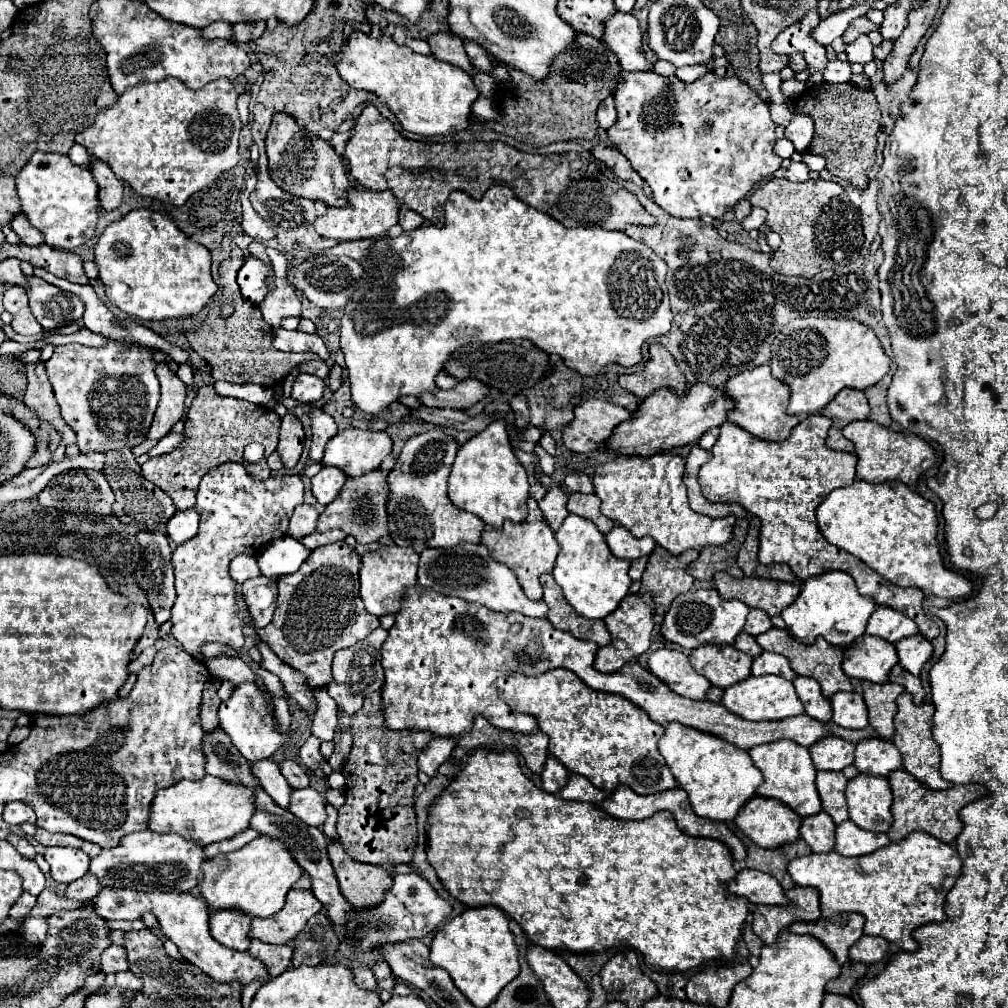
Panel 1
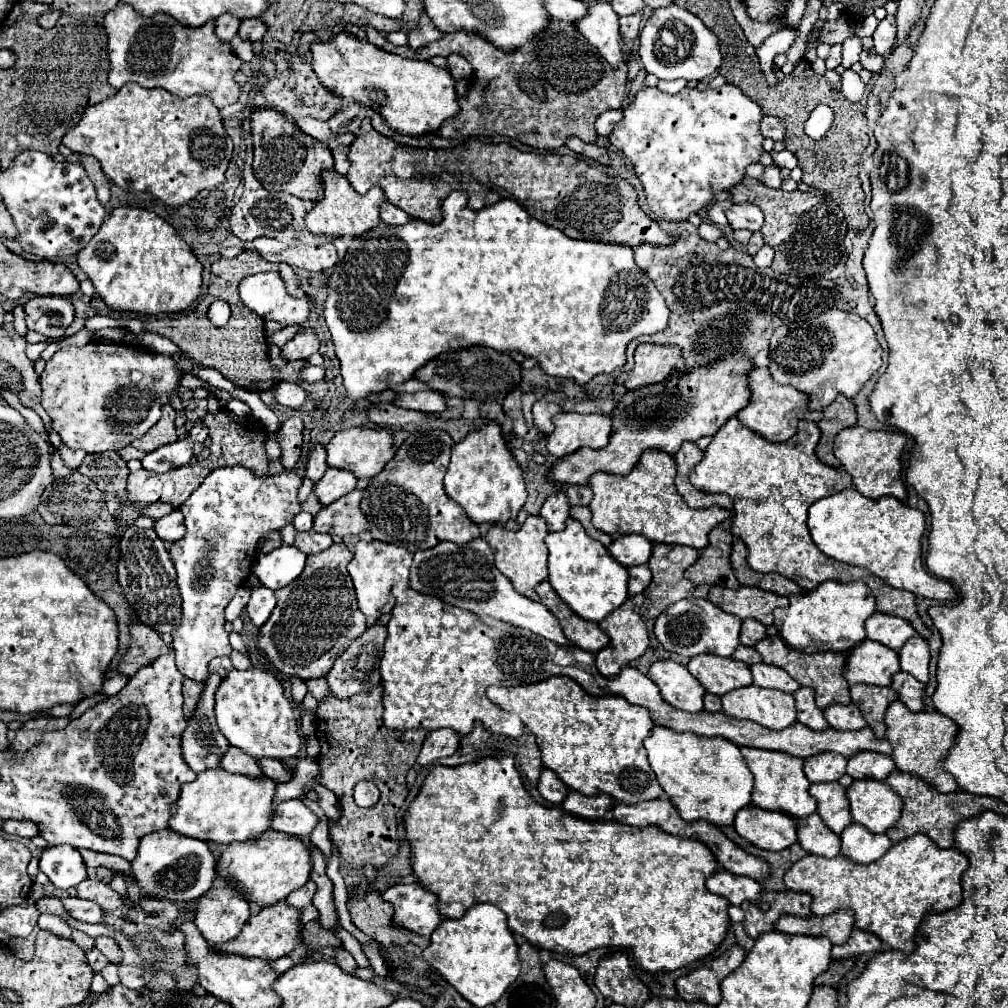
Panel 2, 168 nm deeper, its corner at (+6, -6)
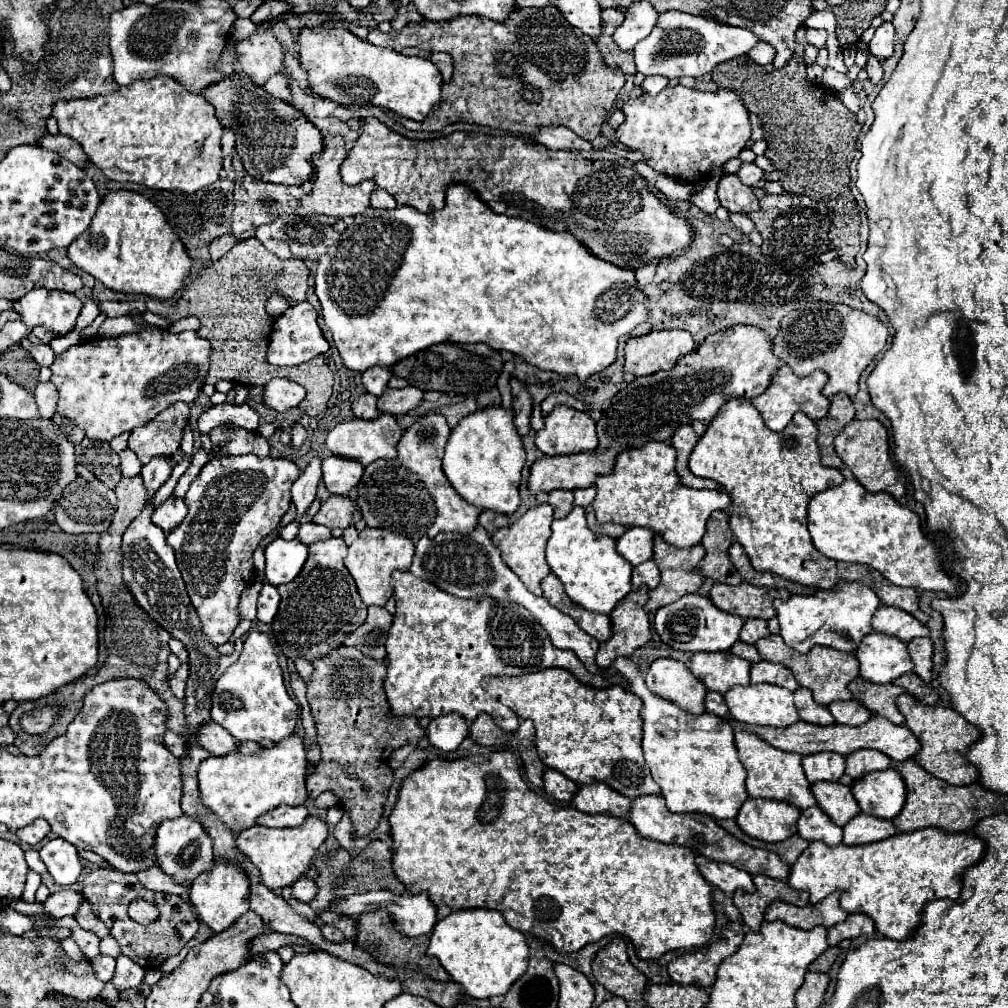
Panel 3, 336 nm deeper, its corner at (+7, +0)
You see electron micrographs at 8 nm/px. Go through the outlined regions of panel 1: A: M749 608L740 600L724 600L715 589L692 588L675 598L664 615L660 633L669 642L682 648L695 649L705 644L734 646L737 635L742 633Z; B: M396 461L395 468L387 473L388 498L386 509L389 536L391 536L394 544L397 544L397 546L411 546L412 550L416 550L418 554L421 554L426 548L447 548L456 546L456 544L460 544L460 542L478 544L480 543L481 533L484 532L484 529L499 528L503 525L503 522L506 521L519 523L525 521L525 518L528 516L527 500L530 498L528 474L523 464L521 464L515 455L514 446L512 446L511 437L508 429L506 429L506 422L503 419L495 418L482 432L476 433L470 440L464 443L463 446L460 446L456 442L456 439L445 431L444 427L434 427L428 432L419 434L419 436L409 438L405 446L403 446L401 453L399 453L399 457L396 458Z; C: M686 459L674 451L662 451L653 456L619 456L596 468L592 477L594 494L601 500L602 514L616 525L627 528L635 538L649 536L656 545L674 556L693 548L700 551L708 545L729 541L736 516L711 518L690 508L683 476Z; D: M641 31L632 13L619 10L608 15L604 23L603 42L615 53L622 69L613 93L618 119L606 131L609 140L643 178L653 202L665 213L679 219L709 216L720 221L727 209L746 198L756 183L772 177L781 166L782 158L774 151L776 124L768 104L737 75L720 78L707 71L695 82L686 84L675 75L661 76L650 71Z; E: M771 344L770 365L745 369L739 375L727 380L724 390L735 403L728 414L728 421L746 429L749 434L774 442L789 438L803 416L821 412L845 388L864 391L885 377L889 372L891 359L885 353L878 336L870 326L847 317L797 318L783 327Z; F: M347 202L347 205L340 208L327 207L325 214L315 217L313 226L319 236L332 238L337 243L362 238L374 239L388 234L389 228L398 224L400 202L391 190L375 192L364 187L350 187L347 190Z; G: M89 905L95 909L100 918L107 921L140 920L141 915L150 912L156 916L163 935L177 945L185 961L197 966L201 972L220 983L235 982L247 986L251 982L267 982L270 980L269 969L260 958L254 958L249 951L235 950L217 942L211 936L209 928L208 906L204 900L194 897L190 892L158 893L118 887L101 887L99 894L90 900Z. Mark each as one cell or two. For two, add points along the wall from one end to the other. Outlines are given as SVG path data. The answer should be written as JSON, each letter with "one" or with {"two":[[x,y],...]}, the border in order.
{"A":"one","B":{"two":[[460,446],[447,476],[447,495],[453,504],[463,510],[474,513],[487,527]]},"C":"one","D":{"two":[[622,69],[632,72],[649,71]]},"E":{"two":[[770,365],[771,373],[789,388],[789,401],[786,411],[802,416]]},"F":"one","G":"one"}

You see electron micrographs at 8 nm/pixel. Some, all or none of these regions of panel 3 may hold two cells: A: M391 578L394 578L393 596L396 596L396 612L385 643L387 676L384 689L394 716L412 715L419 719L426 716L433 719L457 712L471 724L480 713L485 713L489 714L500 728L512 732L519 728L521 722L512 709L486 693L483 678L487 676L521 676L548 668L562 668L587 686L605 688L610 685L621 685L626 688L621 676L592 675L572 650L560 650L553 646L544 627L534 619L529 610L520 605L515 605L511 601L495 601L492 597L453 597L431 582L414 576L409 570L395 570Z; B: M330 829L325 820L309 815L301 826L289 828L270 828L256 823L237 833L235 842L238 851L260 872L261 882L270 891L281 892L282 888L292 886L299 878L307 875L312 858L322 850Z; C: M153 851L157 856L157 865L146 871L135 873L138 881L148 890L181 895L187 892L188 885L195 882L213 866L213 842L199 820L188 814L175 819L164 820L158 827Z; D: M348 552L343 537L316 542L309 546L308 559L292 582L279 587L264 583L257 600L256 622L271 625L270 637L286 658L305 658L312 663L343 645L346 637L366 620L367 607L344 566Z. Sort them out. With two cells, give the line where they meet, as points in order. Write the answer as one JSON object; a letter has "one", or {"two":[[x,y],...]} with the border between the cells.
{"A":"one","B":"one","C":{"two":[[157,864],[174,880],[184,880],[188,884]]},"D":{"two":[[278,587],[280,598],[277,611],[270,623]]}}

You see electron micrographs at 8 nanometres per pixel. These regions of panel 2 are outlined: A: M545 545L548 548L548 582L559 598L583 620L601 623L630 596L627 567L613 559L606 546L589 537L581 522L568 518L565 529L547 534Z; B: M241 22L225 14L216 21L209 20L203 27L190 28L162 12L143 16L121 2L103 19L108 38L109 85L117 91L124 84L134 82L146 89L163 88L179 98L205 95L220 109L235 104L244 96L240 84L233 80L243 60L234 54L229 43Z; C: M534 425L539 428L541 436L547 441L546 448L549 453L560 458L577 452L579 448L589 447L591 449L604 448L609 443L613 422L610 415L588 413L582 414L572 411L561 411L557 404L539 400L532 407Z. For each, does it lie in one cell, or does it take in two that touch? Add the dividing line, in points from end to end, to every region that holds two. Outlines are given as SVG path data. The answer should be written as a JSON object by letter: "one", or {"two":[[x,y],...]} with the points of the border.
{"A":"one","B":{"two":[[215,21],[214,33],[223,42],[228,44]]},"C":{"two":[[562,411],[559,411],[552,418],[554,428],[545,437]]}}

